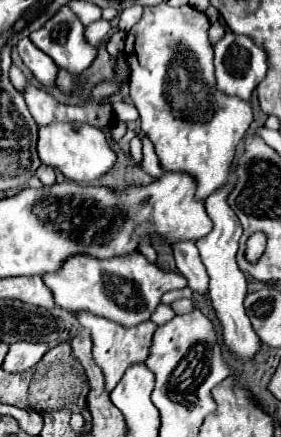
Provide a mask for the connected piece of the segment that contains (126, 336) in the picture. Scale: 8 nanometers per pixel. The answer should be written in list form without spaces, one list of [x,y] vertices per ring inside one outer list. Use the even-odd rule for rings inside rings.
[[[87,311],[77,313],[77,319],[91,333],[93,359],[99,365],[99,369],[103,371],[103,375],[105,375],[105,389],[107,391],[113,391],[113,387],[117,387],[117,383],[121,381],[121,375],[125,375],[125,371],[133,363],[141,363],[143,365],[145,359],[149,357],[149,347],[151,347],[151,341],[153,341],[153,333],[157,329],[157,325],[153,321],[145,321],[141,325],[137,325],[137,327],[125,329],[119,323],[113,323],[109,319],[97,317],[97,315],[91,315]]]

